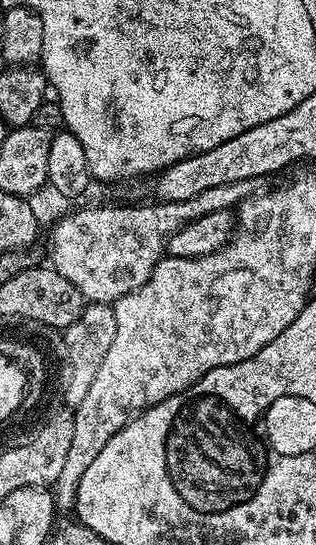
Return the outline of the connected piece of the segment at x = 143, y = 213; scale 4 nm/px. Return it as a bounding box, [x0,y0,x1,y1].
[49,180,257,303]

